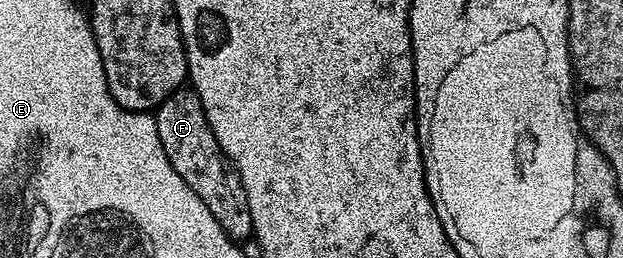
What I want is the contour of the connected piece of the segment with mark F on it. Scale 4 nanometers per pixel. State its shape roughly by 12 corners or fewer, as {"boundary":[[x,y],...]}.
{"boundary":[[183,88],[156,108],[156,132],[180,180],[235,240],[254,229],[248,196]]}

